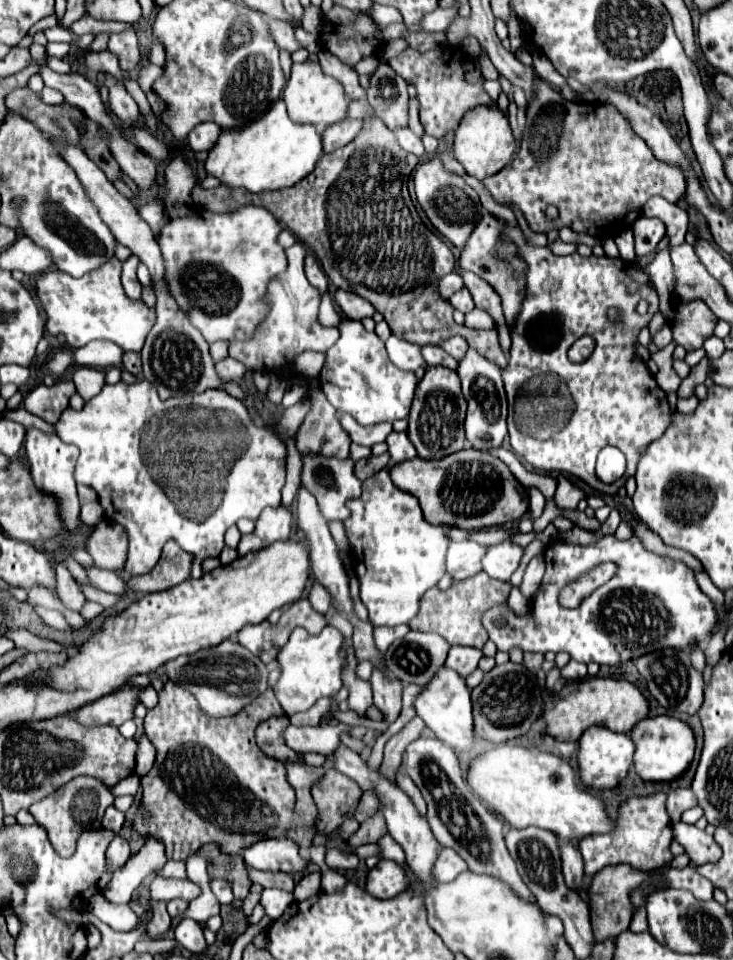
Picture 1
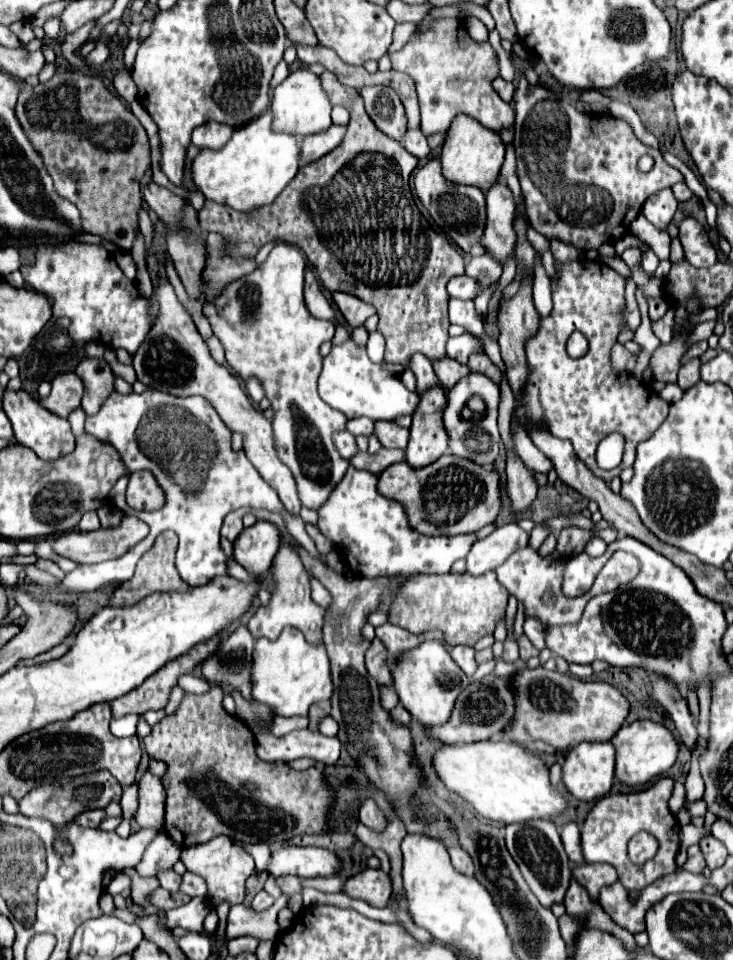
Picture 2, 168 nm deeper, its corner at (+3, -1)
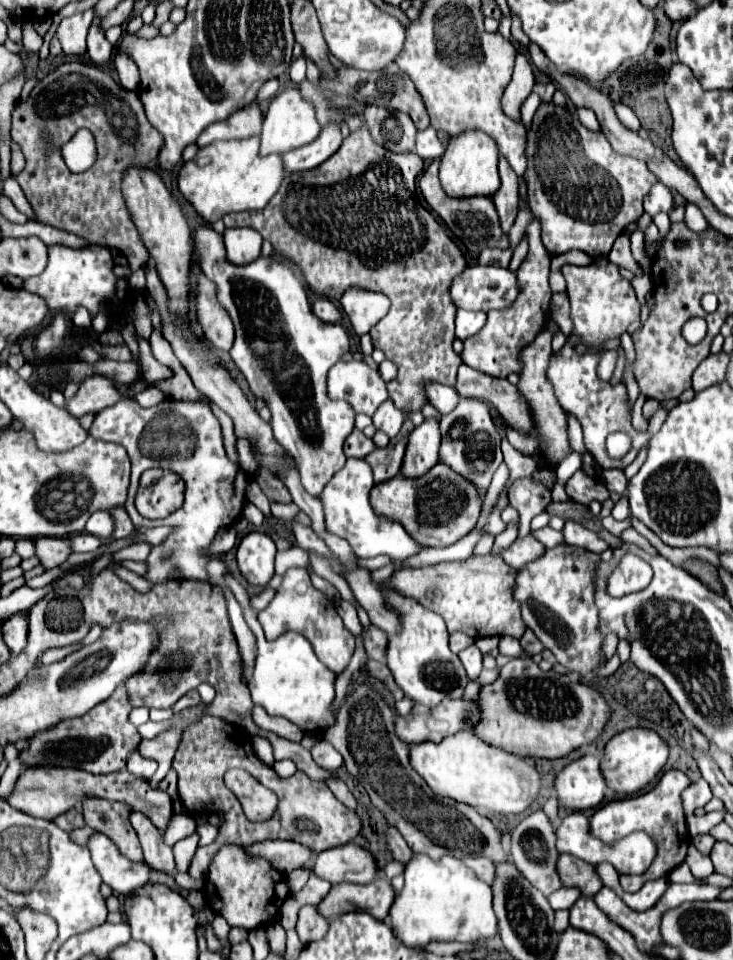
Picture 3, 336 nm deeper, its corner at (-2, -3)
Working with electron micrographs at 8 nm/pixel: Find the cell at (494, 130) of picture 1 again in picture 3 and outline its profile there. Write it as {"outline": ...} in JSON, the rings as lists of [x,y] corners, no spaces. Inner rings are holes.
{"outline":[[[465,130],[449,140],[445,154],[441,156],[439,180],[453,198],[467,198],[467,196],[491,196],[499,188],[499,174],[497,174],[499,150],[493,138],[477,130]]]}

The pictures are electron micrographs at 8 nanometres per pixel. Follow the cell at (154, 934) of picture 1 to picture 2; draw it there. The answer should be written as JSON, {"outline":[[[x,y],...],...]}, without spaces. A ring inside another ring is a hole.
{"outline":[[[124,868],[124,872],[132,878],[132,900],[136,904],[142,904],[146,900],[146,896],[158,888],[158,880],[156,878],[148,878],[148,876],[140,876],[136,872],[136,868]]]}

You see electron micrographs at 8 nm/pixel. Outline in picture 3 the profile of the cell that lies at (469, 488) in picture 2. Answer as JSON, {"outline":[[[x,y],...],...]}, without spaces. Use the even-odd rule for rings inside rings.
{"outline":[[[439,462],[419,478],[405,478],[399,474],[389,482],[375,484],[371,490],[371,504],[377,514],[401,522],[403,528],[419,544],[445,548],[475,528],[483,508],[483,494],[477,490],[477,486],[473,486],[473,482],[461,478],[461,474],[449,470],[449,466]]]}

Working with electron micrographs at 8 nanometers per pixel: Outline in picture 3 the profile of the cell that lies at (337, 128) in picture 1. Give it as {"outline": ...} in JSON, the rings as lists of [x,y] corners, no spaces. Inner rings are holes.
{"outline":[[[329,124],[321,130],[321,134],[315,142],[283,154],[285,170],[287,172],[311,170],[311,168],[319,166],[321,162],[325,162],[331,154],[335,154],[339,150],[341,142],[343,142],[343,134],[341,134],[339,124]]]}

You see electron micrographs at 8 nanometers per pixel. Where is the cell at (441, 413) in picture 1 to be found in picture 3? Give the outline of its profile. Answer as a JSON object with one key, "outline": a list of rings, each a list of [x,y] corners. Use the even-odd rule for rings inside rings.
{"outline":[[[425,418],[425,422],[415,428],[409,436],[401,474],[407,478],[419,478],[429,472],[437,462],[437,450],[441,446],[441,430],[435,418]]]}

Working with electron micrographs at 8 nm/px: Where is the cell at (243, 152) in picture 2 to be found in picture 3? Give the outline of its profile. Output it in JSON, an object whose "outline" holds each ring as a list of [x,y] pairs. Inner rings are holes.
{"outline":[[[249,136],[247,140],[213,142],[205,148],[199,148],[197,156],[181,166],[179,190],[195,206],[197,214],[207,224],[217,218],[223,218],[229,212],[261,210],[281,188],[281,182],[287,176],[287,172],[283,170],[283,156],[263,156],[259,152],[259,144],[259,136]],[[203,158],[207,158],[207,164],[203,164]]]}

